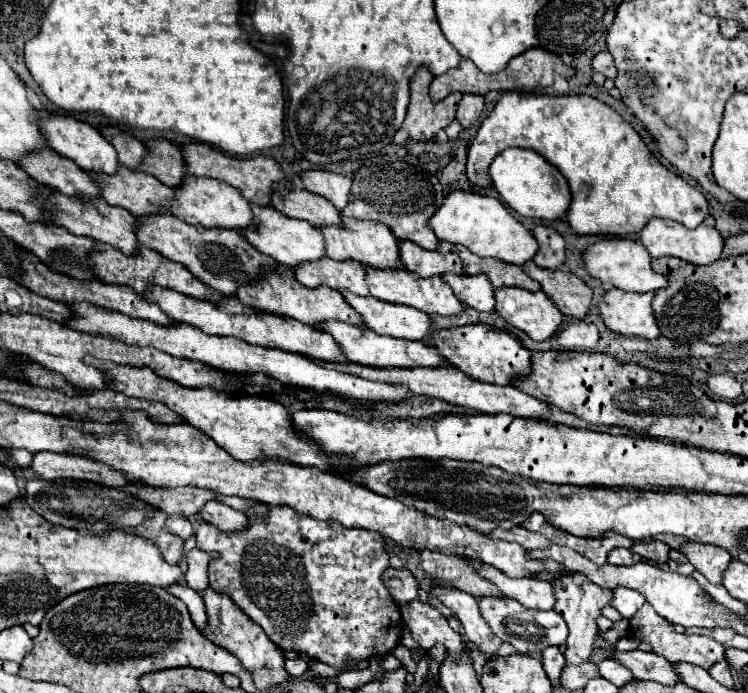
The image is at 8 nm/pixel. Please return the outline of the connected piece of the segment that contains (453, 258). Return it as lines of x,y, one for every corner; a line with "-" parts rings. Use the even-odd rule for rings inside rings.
399,241
399,257
403,265
421,275
421,277
433,277
433,275
445,275
445,273
463,273
463,265
459,255
447,253
441,255
439,251
427,251
411,241

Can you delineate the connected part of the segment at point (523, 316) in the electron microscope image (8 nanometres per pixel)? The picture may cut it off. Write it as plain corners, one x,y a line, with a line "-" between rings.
519,287
495,289
495,311
509,325
525,331
533,341
549,339
563,321
563,315
543,291

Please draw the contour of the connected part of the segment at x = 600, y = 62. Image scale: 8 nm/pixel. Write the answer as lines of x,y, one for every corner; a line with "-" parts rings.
599,51
599,53
593,57
591,67
593,67
595,71
603,73
603,75
605,75
605,77
609,77
609,79
613,79
613,77
617,75
615,65
613,65
613,59
611,59
611,55
609,55
607,51

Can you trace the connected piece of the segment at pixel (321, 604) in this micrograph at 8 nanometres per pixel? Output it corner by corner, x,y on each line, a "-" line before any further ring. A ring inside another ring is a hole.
269,507
267,519
251,521
251,527
239,533
223,533
211,523
197,527
197,547
211,553
209,585
217,593
227,593
243,613
263,627
277,647
305,651
331,667
347,665
349,657
359,661
391,653
399,643
403,619
381,581
381,573
389,567
383,545
385,539
375,531
323,523
307,515
295,515
289,507

